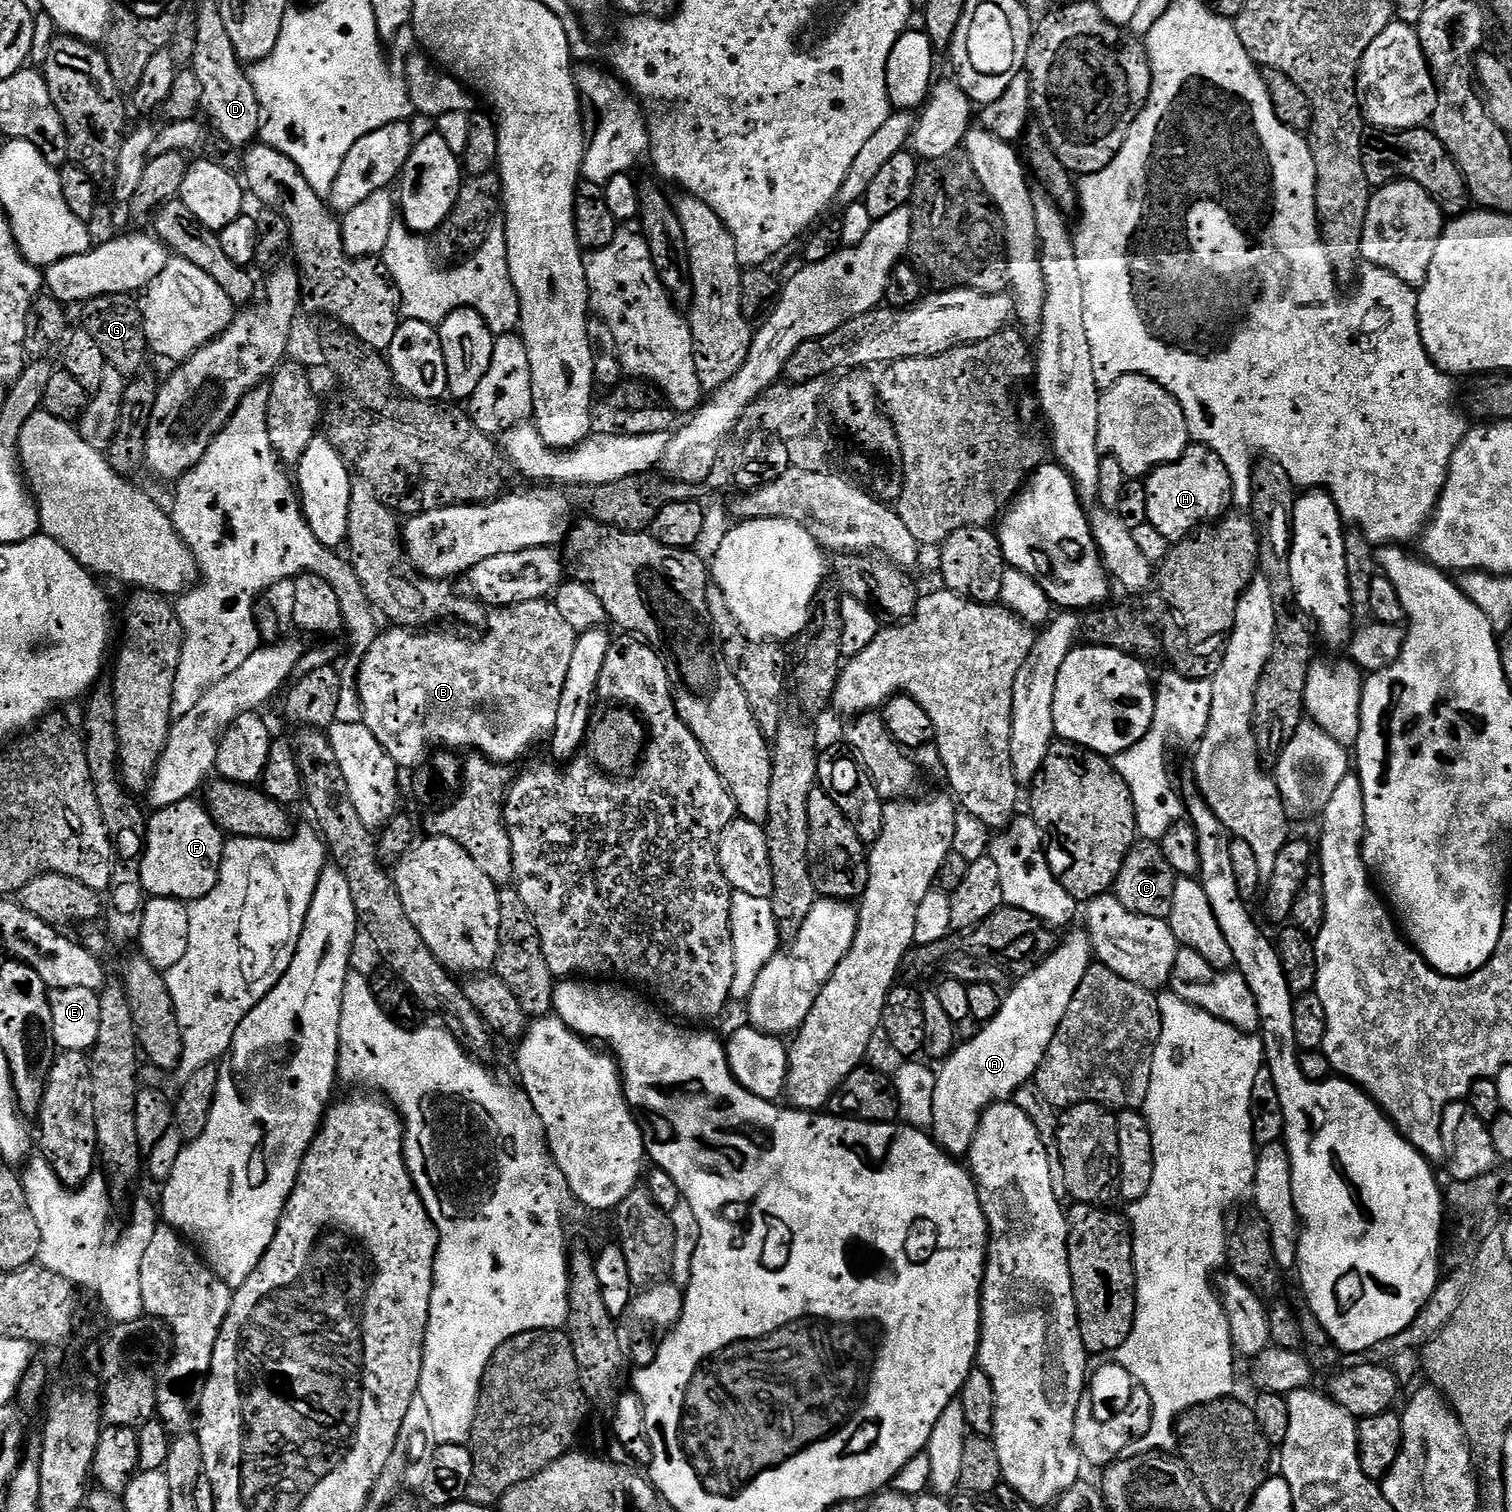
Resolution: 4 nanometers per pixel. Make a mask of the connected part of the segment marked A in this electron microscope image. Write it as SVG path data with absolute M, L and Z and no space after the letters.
M1087 931L1072 932L1065 940L1063 937L1051 954L1034 971L1027 972L1015 981L1016 985L1003 997L995 1018L987 1021L981 1027L984 1029L977 1036L970 1037L965 1044L963 1041L952 1055L939 1065L934 1086L933 1120L930 1132L936 1143L948 1155L957 1158L967 1157L976 1133L976 1126L984 1110L992 1104L1015 1097L1017 1090L1035 1077L1041 1062L1044 1061L1050 1042L1054 1042L1054 1034L1062 1018L1066 1018L1066 1010L1070 1010L1070 1002L1074 1002L1074 994L1078 986L1082 986L1082 978L1086 978L1088 969L1093 963L1092 942Z

